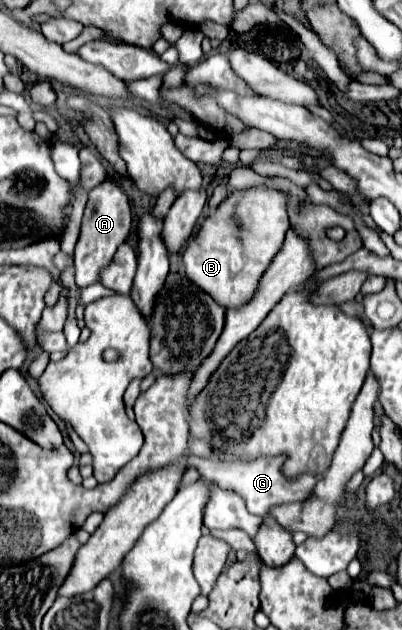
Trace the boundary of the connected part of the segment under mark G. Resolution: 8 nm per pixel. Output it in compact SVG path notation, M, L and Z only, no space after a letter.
M193 456L189 460L191 466L195 466L205 478L215 480L221 488L237 492L245 504L247 510L255 516L265 516L273 506L281 506L281 504L291 504L297 500L307 500L313 494L313 488L317 484L317 476L313 474L299 474L295 478L289 478L283 474L283 462L287 460L287 456L275 456L275 458L255 458L249 462L221 462L217 458L199 458Z

